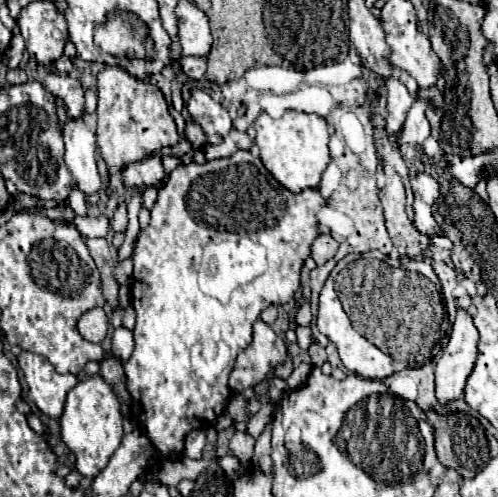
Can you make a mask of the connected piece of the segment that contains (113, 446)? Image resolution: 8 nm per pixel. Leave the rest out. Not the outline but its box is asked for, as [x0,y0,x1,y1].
[61,376,123,478]

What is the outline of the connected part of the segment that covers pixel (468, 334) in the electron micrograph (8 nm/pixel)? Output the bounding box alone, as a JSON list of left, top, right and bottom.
[435,310,479,404]

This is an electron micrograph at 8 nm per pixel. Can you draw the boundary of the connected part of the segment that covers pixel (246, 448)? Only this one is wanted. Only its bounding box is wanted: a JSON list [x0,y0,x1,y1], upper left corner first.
[231,434,255,464]

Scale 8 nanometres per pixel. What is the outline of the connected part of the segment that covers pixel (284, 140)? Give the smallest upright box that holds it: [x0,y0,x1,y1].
[255,110,331,192]

